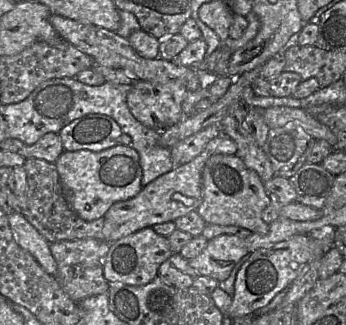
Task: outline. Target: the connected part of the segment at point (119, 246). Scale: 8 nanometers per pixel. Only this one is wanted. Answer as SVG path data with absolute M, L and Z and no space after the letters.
M146 227L111 244L104 264L104 277L109 283L143 286L158 276L160 265L172 255L168 238L157 234L153 227Z

